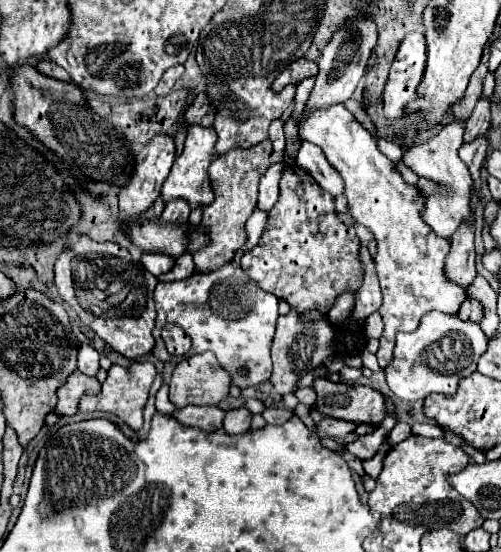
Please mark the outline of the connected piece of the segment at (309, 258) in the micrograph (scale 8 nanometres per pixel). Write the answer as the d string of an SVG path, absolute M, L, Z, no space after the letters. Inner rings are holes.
M287 167L281 177L281 197L269 213L269 223L263 233L261 243L247 251L241 259L243 271L267 293L275 297L285 297L291 303L291 309L305 311L305 309L319 309L323 313L329 311L335 297L343 291L357 291L363 283L363 271L359 263L359 247L361 241L355 235L353 227L345 227L335 213L335 199L327 191L323 191L317 181L303 171L301 167Z

